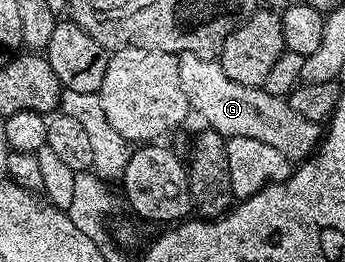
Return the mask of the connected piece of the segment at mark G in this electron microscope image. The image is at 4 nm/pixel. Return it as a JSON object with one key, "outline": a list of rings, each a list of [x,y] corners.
{"outline":[[[181,54],[178,59],[178,77],[182,81],[182,91],[186,93],[186,101],[193,112],[196,111],[205,119],[207,126],[225,137],[254,137],[254,141],[266,141],[266,145],[274,145],[278,153],[286,153],[293,161],[304,161],[317,150],[322,137],[321,124],[303,119],[294,109],[290,109],[287,98],[271,95],[264,87],[247,87],[238,85],[238,81],[230,81],[216,59],[200,59],[196,55]]]}

